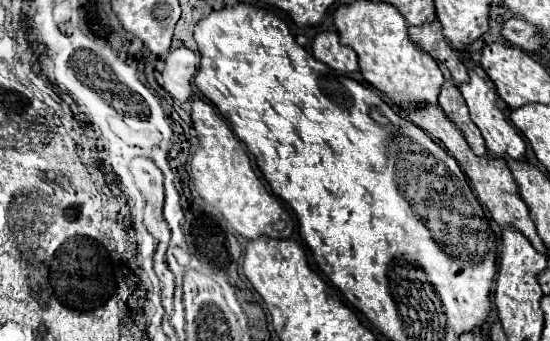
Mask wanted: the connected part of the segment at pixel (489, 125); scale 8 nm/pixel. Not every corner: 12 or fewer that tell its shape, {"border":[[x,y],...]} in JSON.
{"border":[[471,70],[459,90],[493,156],[521,160],[525,142],[497,108],[491,82]]}

